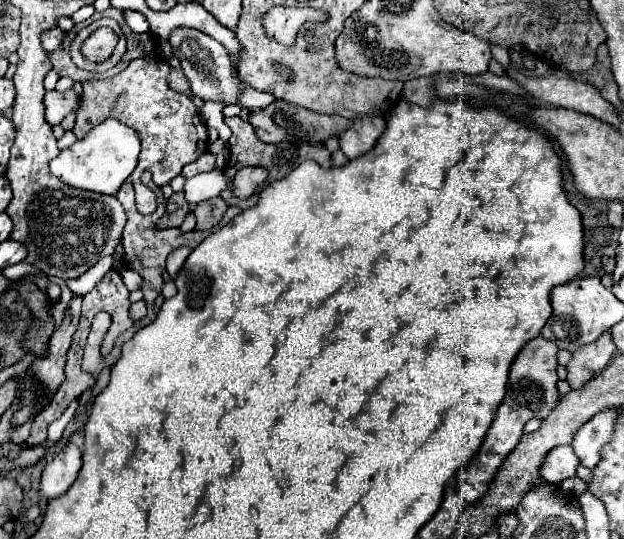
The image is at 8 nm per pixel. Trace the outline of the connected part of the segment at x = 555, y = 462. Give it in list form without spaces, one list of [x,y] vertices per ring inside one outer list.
[[[557,446],[545,458],[541,466],[541,476],[551,484],[559,484],[565,478],[575,476],[577,466],[579,462],[577,462],[577,454],[573,454],[573,446]]]

